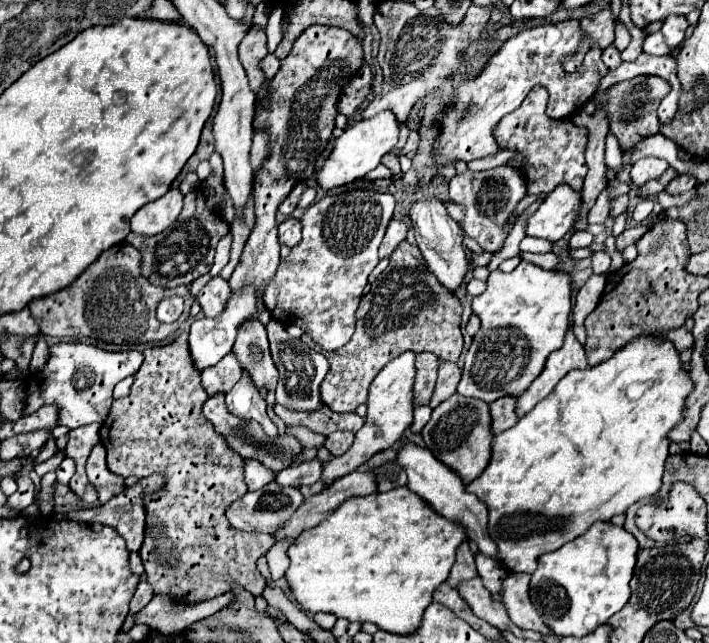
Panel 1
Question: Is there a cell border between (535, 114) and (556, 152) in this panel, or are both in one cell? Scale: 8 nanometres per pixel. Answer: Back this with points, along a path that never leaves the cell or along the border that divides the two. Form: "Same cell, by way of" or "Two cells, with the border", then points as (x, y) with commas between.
Same cell, by way of (545, 133)

